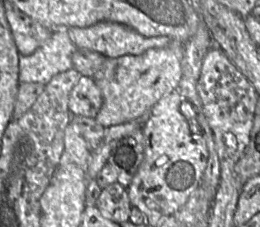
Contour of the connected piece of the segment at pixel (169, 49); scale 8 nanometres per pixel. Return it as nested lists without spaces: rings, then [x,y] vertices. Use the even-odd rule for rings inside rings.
[[[171,41],[167,47],[152,48],[141,55],[124,55],[116,58],[106,58],[102,68],[94,76],[103,94],[103,106],[95,117],[104,128],[122,124],[148,116],[151,108],[164,96],[177,91],[182,77],[181,60],[183,44]]]

